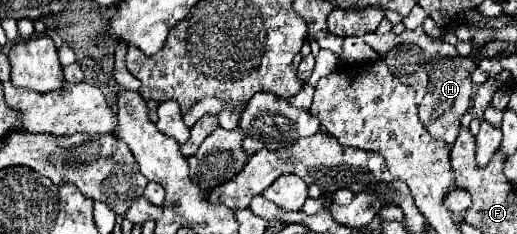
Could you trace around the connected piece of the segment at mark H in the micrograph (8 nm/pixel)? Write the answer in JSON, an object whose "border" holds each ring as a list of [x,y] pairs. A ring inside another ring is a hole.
{"border":[[[418,26],[416,30],[410,32],[410,38],[406,42],[418,44],[424,52],[424,66],[428,70],[430,82],[428,82],[428,92],[422,100],[422,104],[418,106],[420,112],[420,122],[424,124],[424,128],[428,132],[434,134],[434,138],[440,138],[446,146],[452,146],[458,132],[460,132],[460,118],[464,116],[464,112],[470,108],[470,100],[472,100],[472,72],[474,72],[474,62],[470,58],[464,58],[458,54],[458,50],[452,44],[446,44],[442,40],[434,40],[430,38],[422,26]]]}

